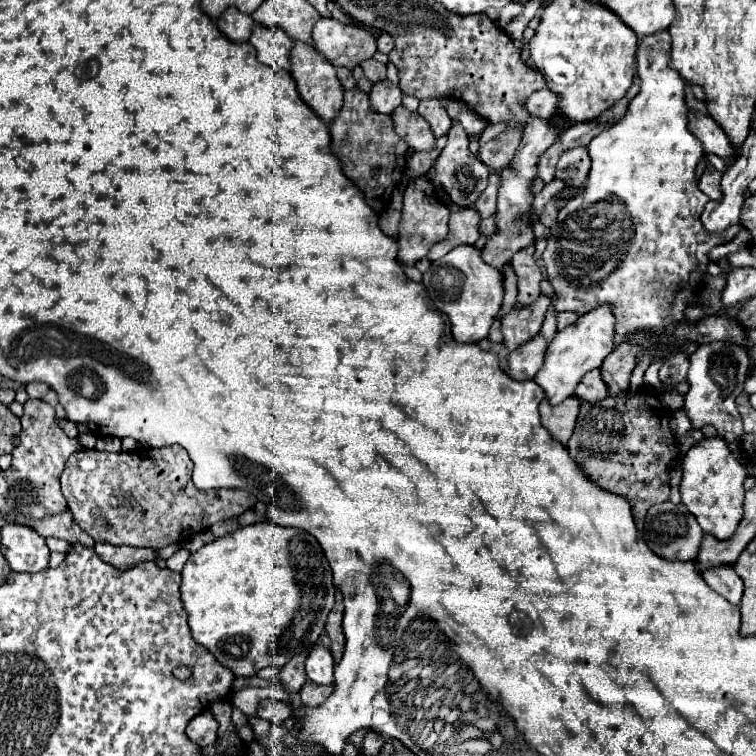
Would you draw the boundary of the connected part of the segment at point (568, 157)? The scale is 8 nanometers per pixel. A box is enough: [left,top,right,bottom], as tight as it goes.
[554,147,590,189]

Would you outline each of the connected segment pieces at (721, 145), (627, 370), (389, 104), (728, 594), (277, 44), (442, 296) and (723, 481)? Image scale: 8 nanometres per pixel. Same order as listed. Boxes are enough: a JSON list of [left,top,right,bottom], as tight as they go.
[[688,111,738,165],[602,339,640,395],[370,81,402,113],[702,567,744,605],[248,23,292,69],[422,245,504,343],[682,437,748,539]]

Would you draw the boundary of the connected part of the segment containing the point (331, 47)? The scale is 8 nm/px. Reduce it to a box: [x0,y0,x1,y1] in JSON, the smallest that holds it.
[314,17,376,67]

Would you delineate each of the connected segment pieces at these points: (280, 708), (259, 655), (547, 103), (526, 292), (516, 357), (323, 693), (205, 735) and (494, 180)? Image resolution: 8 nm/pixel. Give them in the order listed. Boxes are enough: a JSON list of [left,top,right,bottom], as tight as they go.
[[258,701,292,723],[180,521,336,677],[526,89,558,119],[512,243,542,309],[508,333,548,379],[300,681,334,707],[186,711,218,747],[474,173,500,219]]

